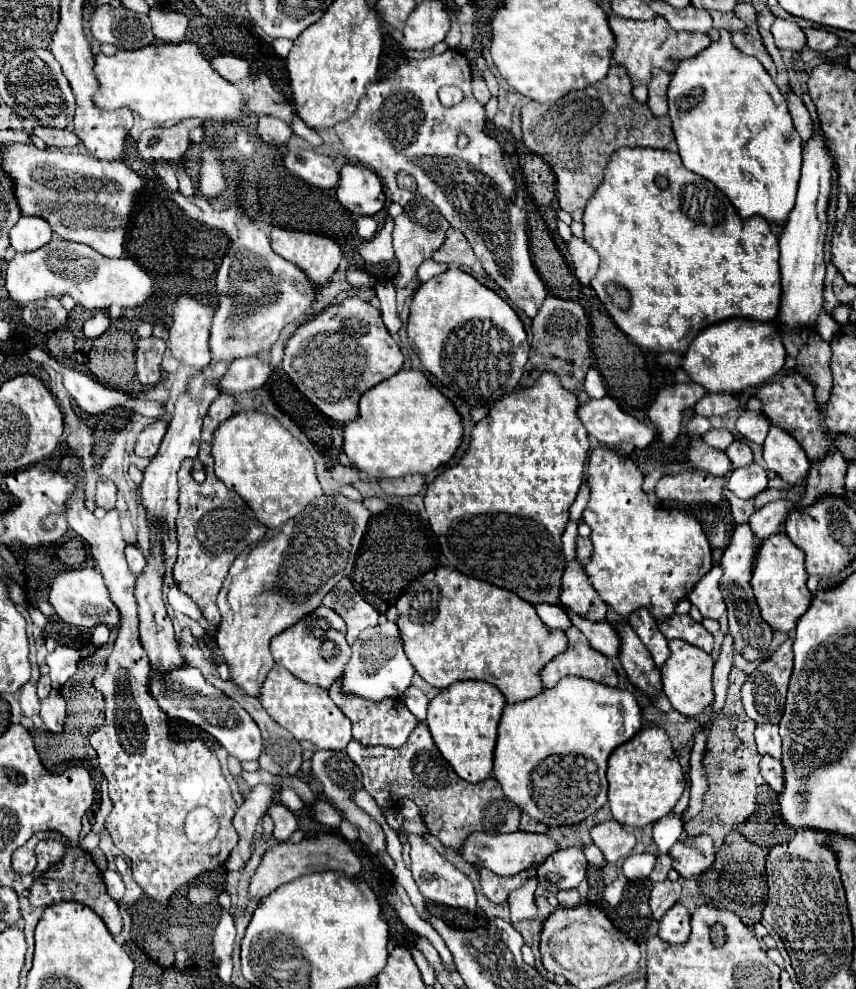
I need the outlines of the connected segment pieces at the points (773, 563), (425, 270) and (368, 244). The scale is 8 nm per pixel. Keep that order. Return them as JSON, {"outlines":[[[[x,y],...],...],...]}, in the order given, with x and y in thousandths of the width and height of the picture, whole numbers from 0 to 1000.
{"outlines":[[[[903,540],[898,542],[887,558],[884,558],[884,572],[877,584],[877,593],[884,605],[884,613],[889,617],[891,627],[898,629],[903,637],[910,639],[926,639],[931,627],[947,611],[947,599],[943,595],[943,578],[938,572],[940,560],[919,544],[919,540]]],[[[496,263],[492,269],[489,269],[489,283],[492,285],[496,285],[496,283],[501,283],[501,281],[506,281],[506,279],[511,279],[511,277],[515,277],[515,275],[520,275],[525,269],[515,269],[515,267],[511,267],[508,263]]],[[[452,220],[450,229],[440,235],[440,239],[436,243],[426,243],[419,249],[422,261],[431,267],[445,267],[445,265],[459,263],[461,255],[459,255],[459,249],[457,249],[457,235],[459,235],[459,222]]]]}

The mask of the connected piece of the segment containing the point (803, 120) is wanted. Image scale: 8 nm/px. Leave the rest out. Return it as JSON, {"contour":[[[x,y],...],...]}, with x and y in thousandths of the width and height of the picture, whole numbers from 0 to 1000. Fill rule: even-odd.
{"contour":[[[922,89],[919,93],[919,105],[922,105],[922,115],[926,119],[926,127],[936,138],[936,144],[940,148],[940,144],[950,138],[950,127],[947,127],[947,117],[938,105],[938,101]]]}

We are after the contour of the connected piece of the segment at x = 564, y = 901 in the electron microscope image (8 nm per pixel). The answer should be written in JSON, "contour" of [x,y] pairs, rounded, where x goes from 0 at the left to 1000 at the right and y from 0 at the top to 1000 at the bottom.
{"contour":[[[665,900],[665,902],[653,902],[653,914],[655,916],[674,916],[676,914],[676,910],[679,910],[679,906],[674,904],[674,900]]]}

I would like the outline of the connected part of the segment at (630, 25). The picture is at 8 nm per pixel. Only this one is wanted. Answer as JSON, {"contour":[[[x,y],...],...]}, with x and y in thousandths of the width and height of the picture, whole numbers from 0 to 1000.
{"contour":[[[714,12],[711,26],[714,26],[714,32],[718,34],[716,59],[721,65],[725,65],[732,71],[735,79],[742,85],[756,85],[761,81],[761,69],[772,69],[784,75],[796,61],[817,55],[819,51],[824,51],[831,44],[826,34],[791,32],[772,16],[751,22],[751,20],[728,20]]]}

